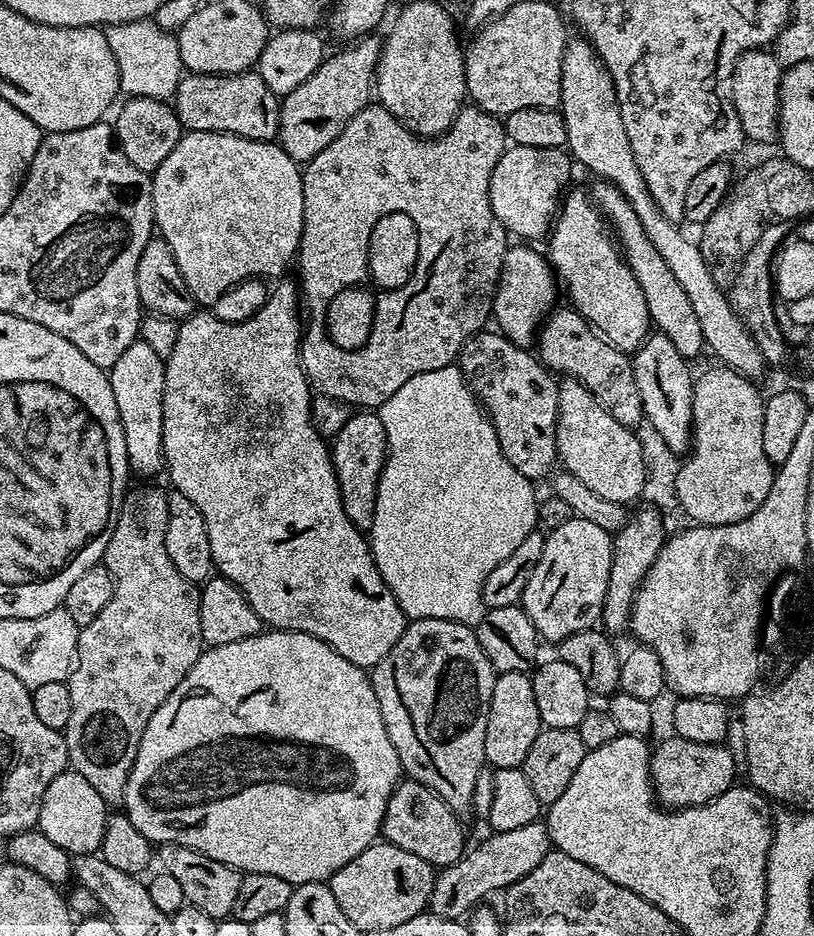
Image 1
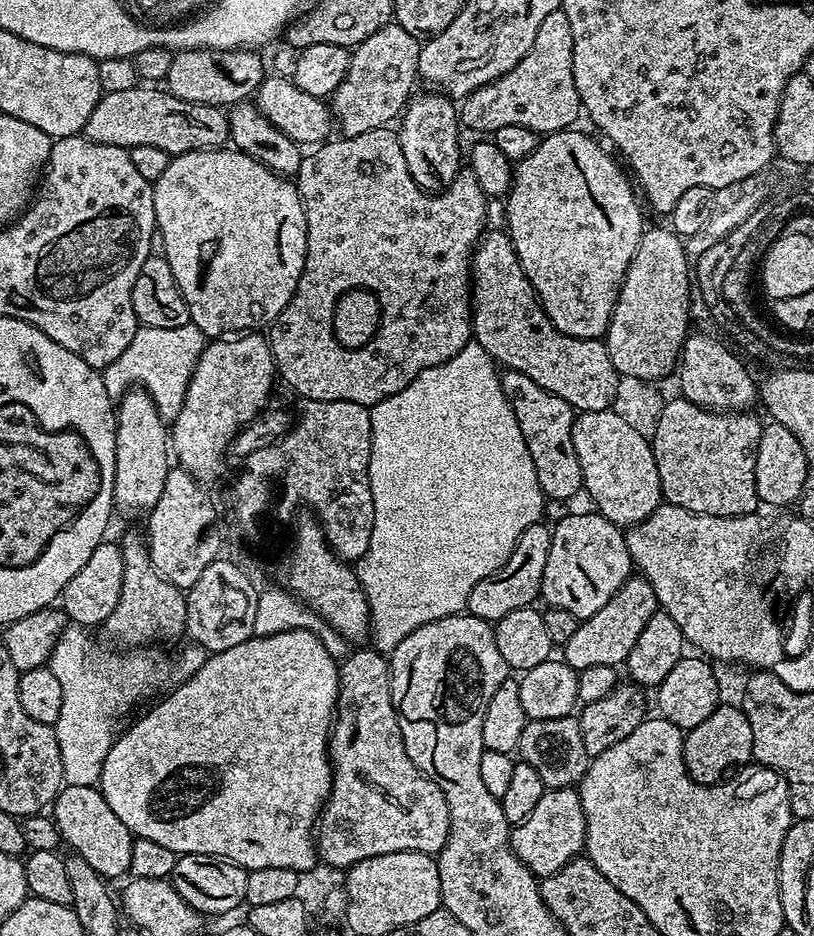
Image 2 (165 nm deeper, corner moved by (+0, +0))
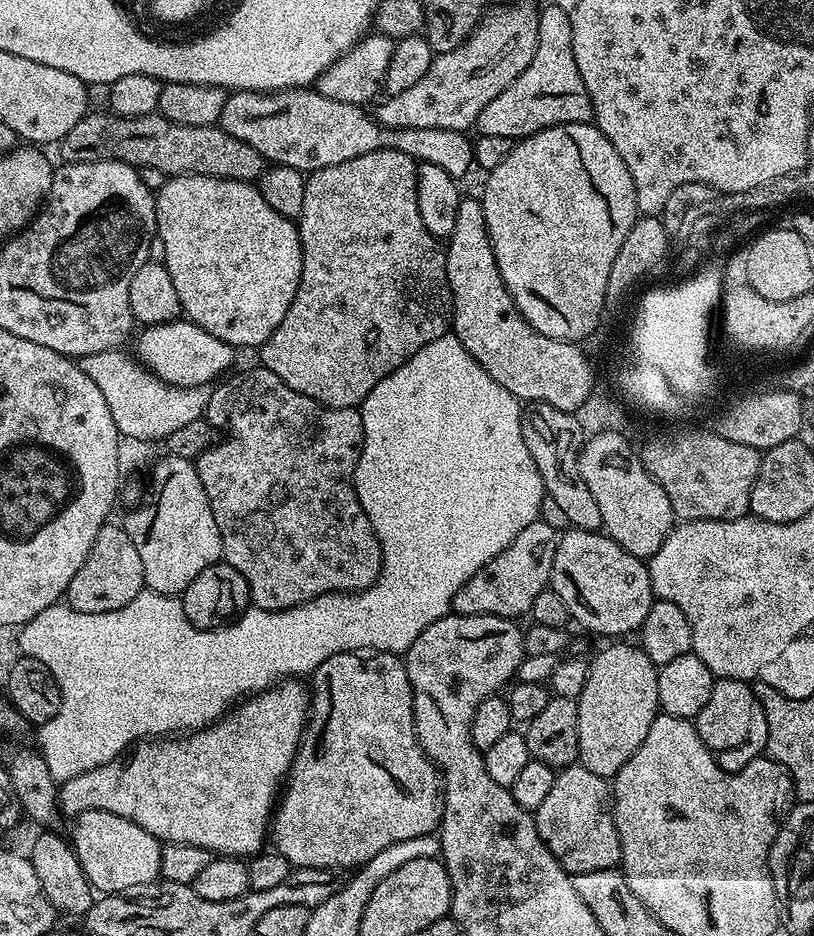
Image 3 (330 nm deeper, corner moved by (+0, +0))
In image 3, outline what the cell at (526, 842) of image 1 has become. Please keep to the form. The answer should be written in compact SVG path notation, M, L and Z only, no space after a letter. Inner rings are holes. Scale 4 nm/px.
M578 762L559 769L550 795L534 814L542 842L558 858L569 874L616 868L620 863L620 839L616 816L612 812L612 789L609 781L590 774Z

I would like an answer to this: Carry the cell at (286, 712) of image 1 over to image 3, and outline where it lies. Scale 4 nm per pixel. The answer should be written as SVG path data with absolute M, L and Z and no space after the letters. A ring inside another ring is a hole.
M296 678L281 680L273 688L265 692L257 692L237 703L234 710L229 710L208 728L198 732L189 732L179 738L149 738L132 745L125 755L116 760L106 762L94 770L86 770L86 774L78 774L78 778L70 778L59 785L60 811L65 817L75 818L86 810L106 810L110 814L118 814L122 818L134 821L142 830L154 834L154 838L169 844L185 844L186 846L202 846L207 852L219 854L224 858L251 858L265 847L270 836L270 821L274 816L274 809L278 804L278 797L285 787L288 772L296 757L300 739L304 733L304 725L308 723L308 710L310 707L310 688L307 683Z

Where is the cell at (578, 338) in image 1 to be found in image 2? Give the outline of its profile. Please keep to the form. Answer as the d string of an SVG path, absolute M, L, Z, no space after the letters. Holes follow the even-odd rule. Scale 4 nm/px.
M504 230L485 231L472 253L472 335L475 343L480 344L497 365L526 374L526 378L538 382L542 390L565 400L577 413L607 412L613 407L621 375L614 370L614 362L610 362L607 343L603 339L583 340L567 336L553 326L536 299L536 291L522 270L522 262L518 262L512 239Z

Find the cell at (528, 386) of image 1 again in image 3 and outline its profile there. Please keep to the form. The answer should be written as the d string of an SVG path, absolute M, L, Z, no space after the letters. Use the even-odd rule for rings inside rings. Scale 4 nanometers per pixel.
M529 403L523 409L520 421L526 450L530 450L530 458L534 458L538 474L542 474L545 493L554 498L554 502L558 502L571 527L597 531L602 525L602 514L598 511L598 502L594 502L586 482L582 482L580 449L586 435L576 421L575 415L558 410L549 404Z

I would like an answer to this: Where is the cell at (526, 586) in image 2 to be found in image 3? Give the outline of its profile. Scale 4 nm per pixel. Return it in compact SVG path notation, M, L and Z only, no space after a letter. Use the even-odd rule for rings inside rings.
M542 519L530 522L502 554L498 554L478 574L474 574L454 594L452 612L457 616L506 616L509 618L527 617L534 606L534 598L549 587L556 553L557 529L546 526Z

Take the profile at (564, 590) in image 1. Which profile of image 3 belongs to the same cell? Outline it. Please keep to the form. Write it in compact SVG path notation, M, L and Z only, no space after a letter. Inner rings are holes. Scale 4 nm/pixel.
M569 527L557 539L550 587L556 591L558 598L562 598L562 602L566 602L566 610L573 621L577 620L582 627L589 628L600 636L612 636L608 638L624 638L627 637L624 636L627 632L635 633L639 630L646 614L650 614L654 599L647 563L641 557L622 550L618 542L614 542L600 530L591 532Z

